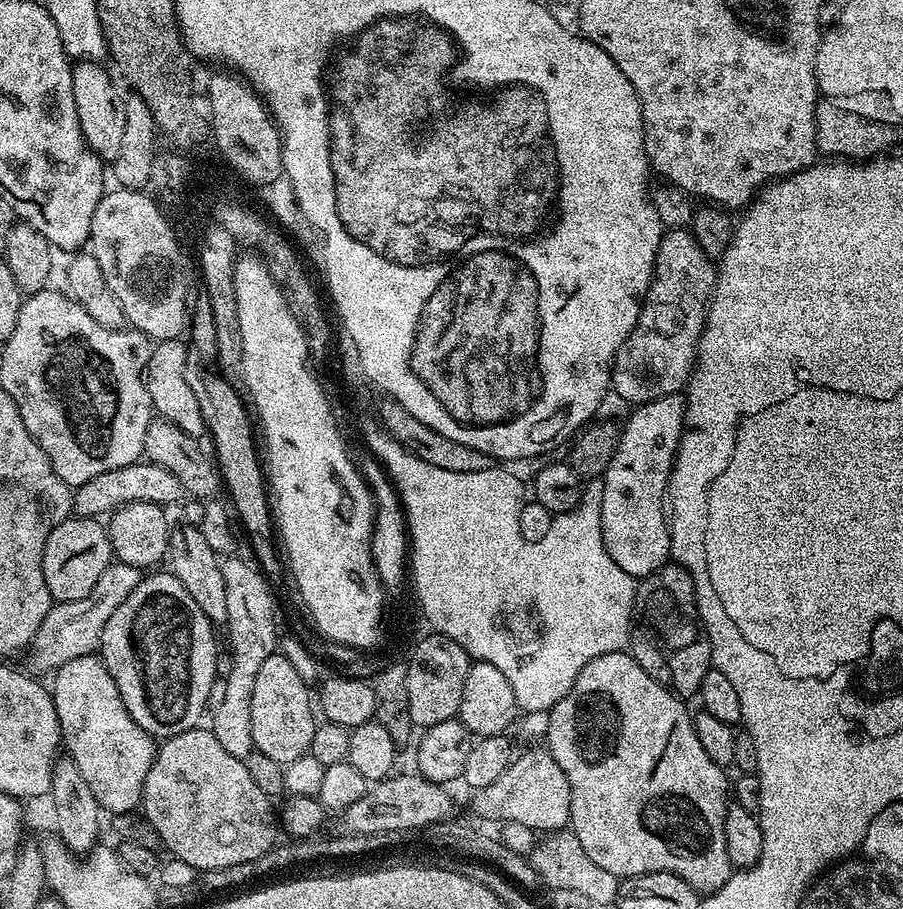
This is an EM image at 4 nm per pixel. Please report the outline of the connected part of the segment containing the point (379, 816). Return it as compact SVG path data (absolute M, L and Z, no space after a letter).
M393 774L386 780L373 783L368 793L354 806L342 813L345 833L378 834L379 832L398 832L407 834L411 828L423 830L433 824L441 823L453 815L449 789L442 784L430 782L419 774L399 776Z

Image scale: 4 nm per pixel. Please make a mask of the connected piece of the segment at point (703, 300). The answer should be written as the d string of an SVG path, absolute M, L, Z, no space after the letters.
M673 228L661 235L652 281L640 306L640 323L634 326L610 365L611 391L617 392L628 406L645 404L654 398L675 396L685 391L692 378L692 369L696 366L696 353L700 346L700 335L704 332L712 289L716 286L717 271L717 265L704 253L702 246L698 246L691 231Z

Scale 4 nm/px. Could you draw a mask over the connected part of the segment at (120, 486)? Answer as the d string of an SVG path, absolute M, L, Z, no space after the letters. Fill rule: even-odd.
M137 462L118 470L106 471L98 474L88 482L73 491L73 513L80 517L92 519L102 518L116 511L122 505L132 504L134 501L148 501L161 506L175 505L184 491L179 479L166 468L149 462ZM105 514L105 516L103 516Z

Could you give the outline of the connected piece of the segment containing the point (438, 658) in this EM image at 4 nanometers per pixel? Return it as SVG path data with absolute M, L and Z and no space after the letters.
M439 634L424 636L412 648L412 657L406 660L408 677L406 678L406 694L408 709L413 725L421 729L434 726L438 722L453 719L460 711L462 702L462 686L466 686L466 674L470 657L458 642Z

